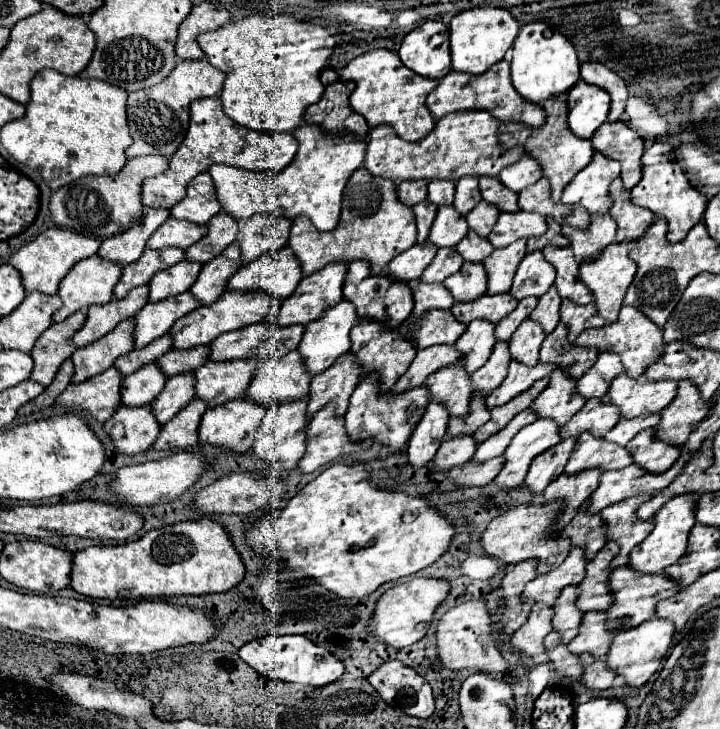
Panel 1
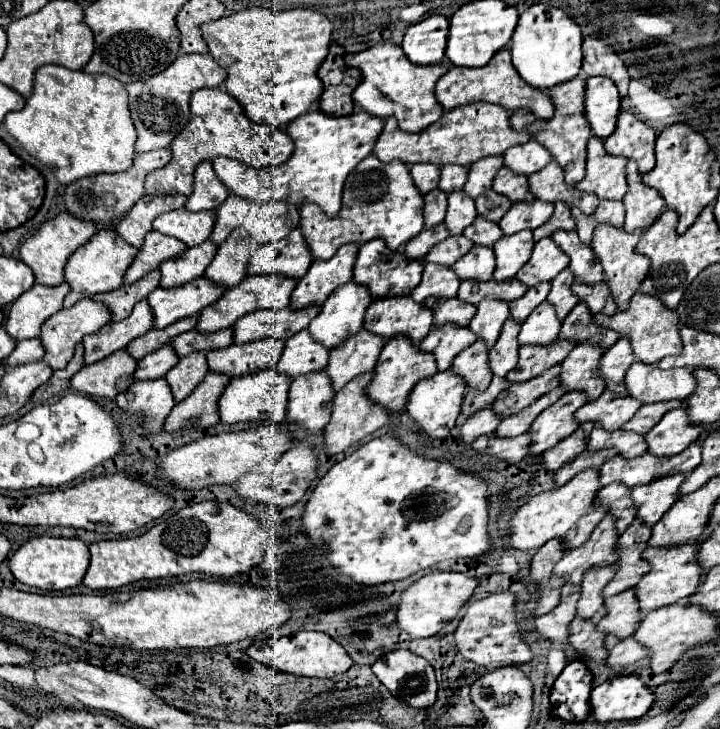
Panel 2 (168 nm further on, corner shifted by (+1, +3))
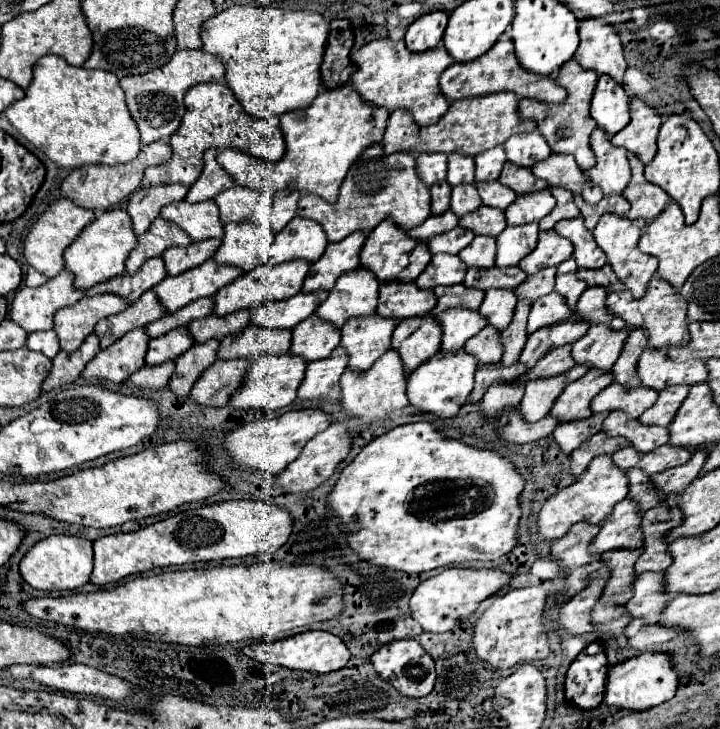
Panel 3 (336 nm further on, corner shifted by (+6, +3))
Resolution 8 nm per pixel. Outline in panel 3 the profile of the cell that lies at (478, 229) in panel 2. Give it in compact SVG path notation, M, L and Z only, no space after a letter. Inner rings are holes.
M480 205L474 213L468 213L460 217L460 227L472 229L476 235L490 235L496 237L504 231L506 227L506 217L504 211Z

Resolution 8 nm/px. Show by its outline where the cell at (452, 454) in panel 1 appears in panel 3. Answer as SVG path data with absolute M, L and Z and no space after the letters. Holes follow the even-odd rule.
M498 379L488 387L484 399L480 401L480 407L486 415L498 415L506 407L518 405L522 401L522 395L524 395L524 385L514 385L504 379Z

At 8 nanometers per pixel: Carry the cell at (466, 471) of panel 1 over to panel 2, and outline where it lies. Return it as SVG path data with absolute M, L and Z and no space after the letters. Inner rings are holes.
M527 433L521 437L513 437L513 439L495 439L489 445L487 455L497 457L505 463L519 463L527 455L527 445L529 445Z

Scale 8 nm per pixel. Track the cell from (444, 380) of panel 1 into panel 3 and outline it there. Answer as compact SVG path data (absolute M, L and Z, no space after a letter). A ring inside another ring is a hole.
M486 325L478 335L474 335L466 345L466 351L476 355L480 365L486 365L488 361L500 361L504 347L500 341L500 331L492 325Z

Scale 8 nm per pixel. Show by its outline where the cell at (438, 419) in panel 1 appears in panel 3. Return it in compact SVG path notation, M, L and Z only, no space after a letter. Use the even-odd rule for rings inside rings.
M464 349L456 353L438 353L436 357L430 357L408 375L410 405L422 411L430 411L436 417L454 417L460 411L460 407L466 403L474 387L476 367L478 367L478 359L466 353Z

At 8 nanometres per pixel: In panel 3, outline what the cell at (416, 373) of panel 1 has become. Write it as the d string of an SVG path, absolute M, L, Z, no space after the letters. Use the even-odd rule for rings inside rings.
M446 309L436 319L444 331L442 353L462 349L470 337L474 337L488 325L488 321L480 315L480 311L472 309Z

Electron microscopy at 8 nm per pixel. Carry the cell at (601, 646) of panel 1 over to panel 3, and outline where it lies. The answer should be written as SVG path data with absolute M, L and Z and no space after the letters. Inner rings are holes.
M664 571L654 573L640 573L636 583L634 583L634 597L628 601L626 609L628 613L638 619L646 619L650 623L660 621L660 613L666 609L670 597L666 593L666 581L664 581Z

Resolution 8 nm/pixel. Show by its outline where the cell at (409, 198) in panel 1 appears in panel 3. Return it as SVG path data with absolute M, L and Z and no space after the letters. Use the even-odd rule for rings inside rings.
M420 153L416 157L418 175L426 185L434 185L436 181L446 179L448 171L448 155L446 153Z

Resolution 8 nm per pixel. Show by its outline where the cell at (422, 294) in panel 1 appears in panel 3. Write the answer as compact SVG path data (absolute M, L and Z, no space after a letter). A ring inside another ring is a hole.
M440 253L440 255L434 255L428 267L420 273L420 277L416 279L416 285L420 289L432 289L438 285L456 285L464 281L466 271L468 267L464 261L460 261L458 255Z

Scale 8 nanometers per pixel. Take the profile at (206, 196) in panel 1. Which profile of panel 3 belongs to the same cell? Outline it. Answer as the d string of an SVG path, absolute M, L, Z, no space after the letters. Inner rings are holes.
M208 149L204 153L204 171L186 195L186 199L190 203L214 199L218 193L222 193L234 185L232 177L228 177L228 173L216 161L216 155L218 155L218 149Z

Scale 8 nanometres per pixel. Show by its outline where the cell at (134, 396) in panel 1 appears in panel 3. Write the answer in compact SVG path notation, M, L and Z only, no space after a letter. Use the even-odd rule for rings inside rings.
M186 327L172 329L172 333L168 331L164 333L164 337L156 337L150 341L148 353L146 353L146 365L156 365L168 359L176 359L180 353L188 351L192 343L194 343L192 335L188 335Z

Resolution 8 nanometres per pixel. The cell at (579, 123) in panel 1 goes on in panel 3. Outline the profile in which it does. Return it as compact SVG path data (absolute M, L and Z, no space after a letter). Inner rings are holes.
M600 75L594 97L592 97L592 119L598 127L606 129L610 135L622 131L630 123L630 97L624 87L608 75Z

